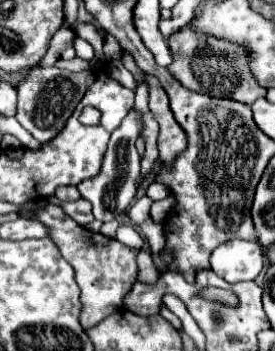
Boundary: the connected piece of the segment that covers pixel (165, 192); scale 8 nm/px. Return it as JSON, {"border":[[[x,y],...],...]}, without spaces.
{"border":[[[153,182],[146,189],[146,195],[152,199],[153,202],[162,200],[169,195],[169,189],[159,182]]]}

